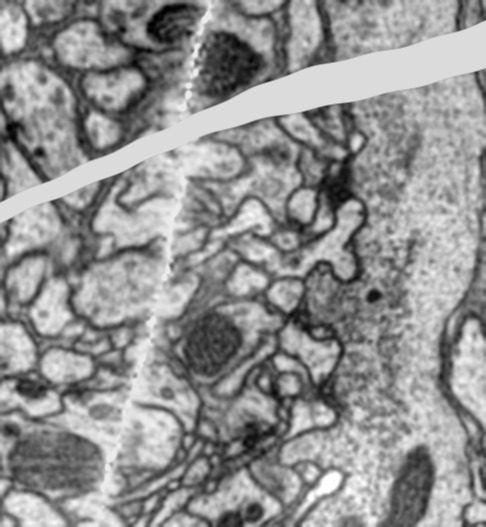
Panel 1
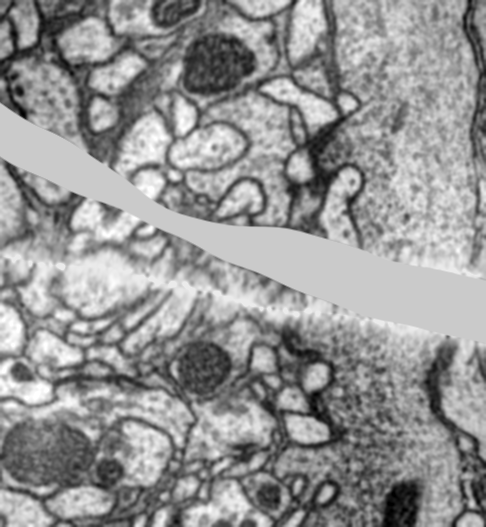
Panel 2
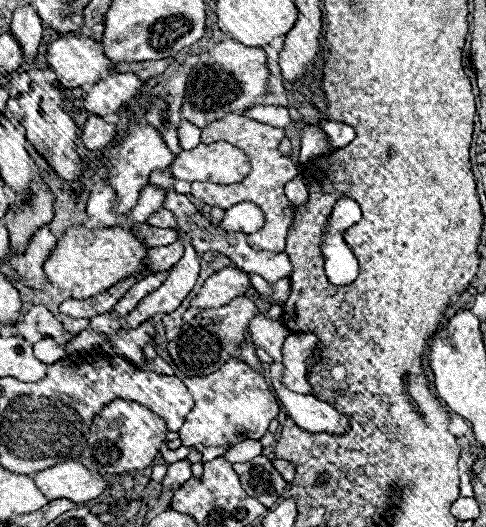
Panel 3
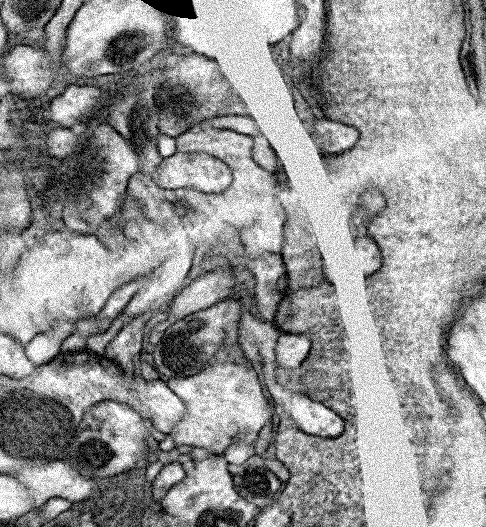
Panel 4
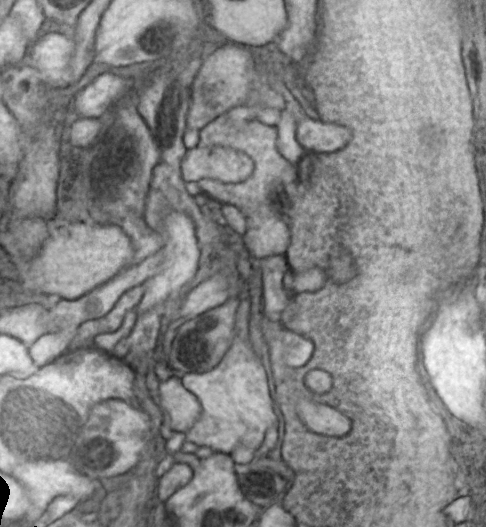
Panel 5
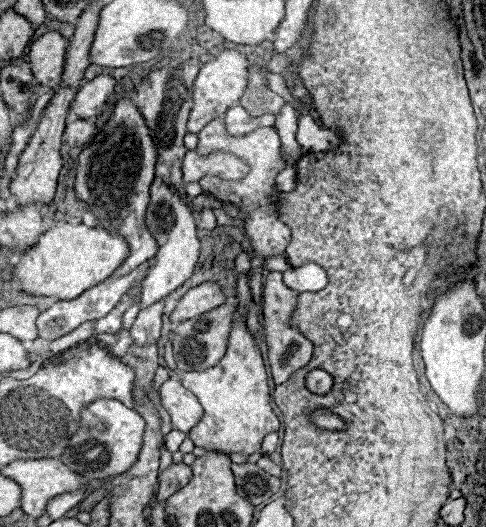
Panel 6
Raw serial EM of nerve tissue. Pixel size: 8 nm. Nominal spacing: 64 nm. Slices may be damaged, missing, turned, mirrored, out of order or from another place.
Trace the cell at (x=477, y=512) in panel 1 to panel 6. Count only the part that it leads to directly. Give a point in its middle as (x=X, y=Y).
(x=453, y=513)

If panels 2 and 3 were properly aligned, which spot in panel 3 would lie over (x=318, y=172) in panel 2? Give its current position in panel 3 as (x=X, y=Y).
(x=315, y=202)

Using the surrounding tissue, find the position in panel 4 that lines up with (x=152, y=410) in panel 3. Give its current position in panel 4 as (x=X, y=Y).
(x=142, y=412)

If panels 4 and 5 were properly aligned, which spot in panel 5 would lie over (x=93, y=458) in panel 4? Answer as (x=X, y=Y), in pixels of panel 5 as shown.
(x=99, y=458)

